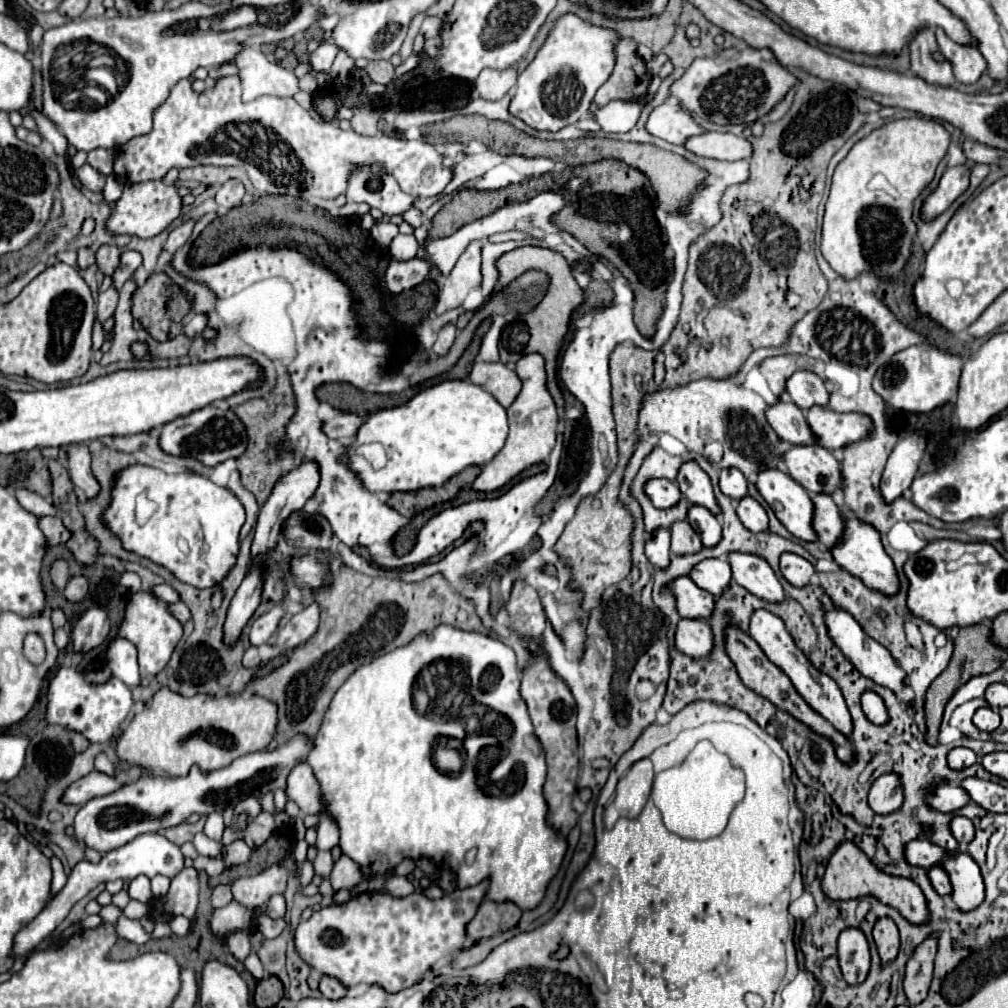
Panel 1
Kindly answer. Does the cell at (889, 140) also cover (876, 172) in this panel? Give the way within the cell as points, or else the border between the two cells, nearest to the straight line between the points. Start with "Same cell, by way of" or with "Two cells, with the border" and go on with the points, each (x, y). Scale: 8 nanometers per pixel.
Same cell, by way of (882, 156)

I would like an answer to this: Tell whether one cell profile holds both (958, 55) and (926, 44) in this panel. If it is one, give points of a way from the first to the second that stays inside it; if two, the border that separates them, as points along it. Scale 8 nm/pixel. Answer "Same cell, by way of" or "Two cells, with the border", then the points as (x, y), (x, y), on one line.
Two cells, with the border (934, 29), (934, 33), (940, 48), (940, 53)

